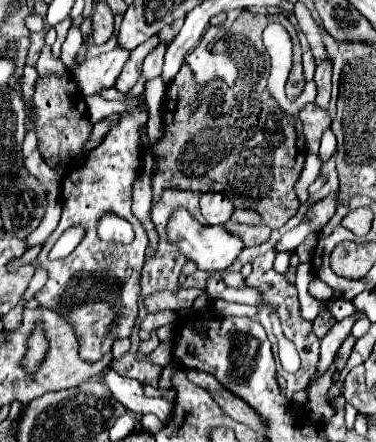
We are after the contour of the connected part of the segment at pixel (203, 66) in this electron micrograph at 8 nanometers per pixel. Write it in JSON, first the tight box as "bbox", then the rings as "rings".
{"bbox":[185,25,239,87],"rings":[[[221,25],[210,26],[205,35],[202,37],[201,45],[197,45],[187,57],[185,63],[189,65],[189,69],[193,71],[193,79],[199,87],[209,85],[213,79],[223,81],[225,85],[233,87],[239,69],[235,67],[235,63],[227,57],[227,55],[215,55],[207,49],[207,40],[216,38]]]}

